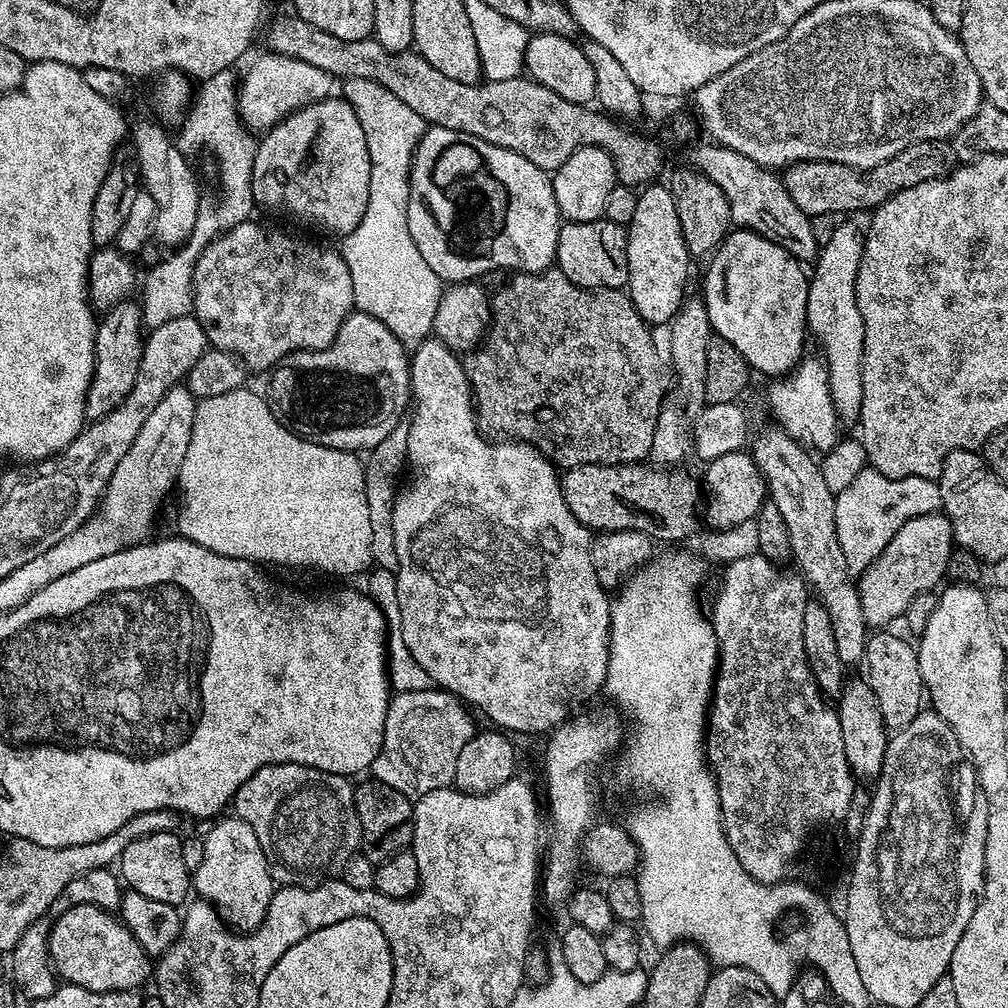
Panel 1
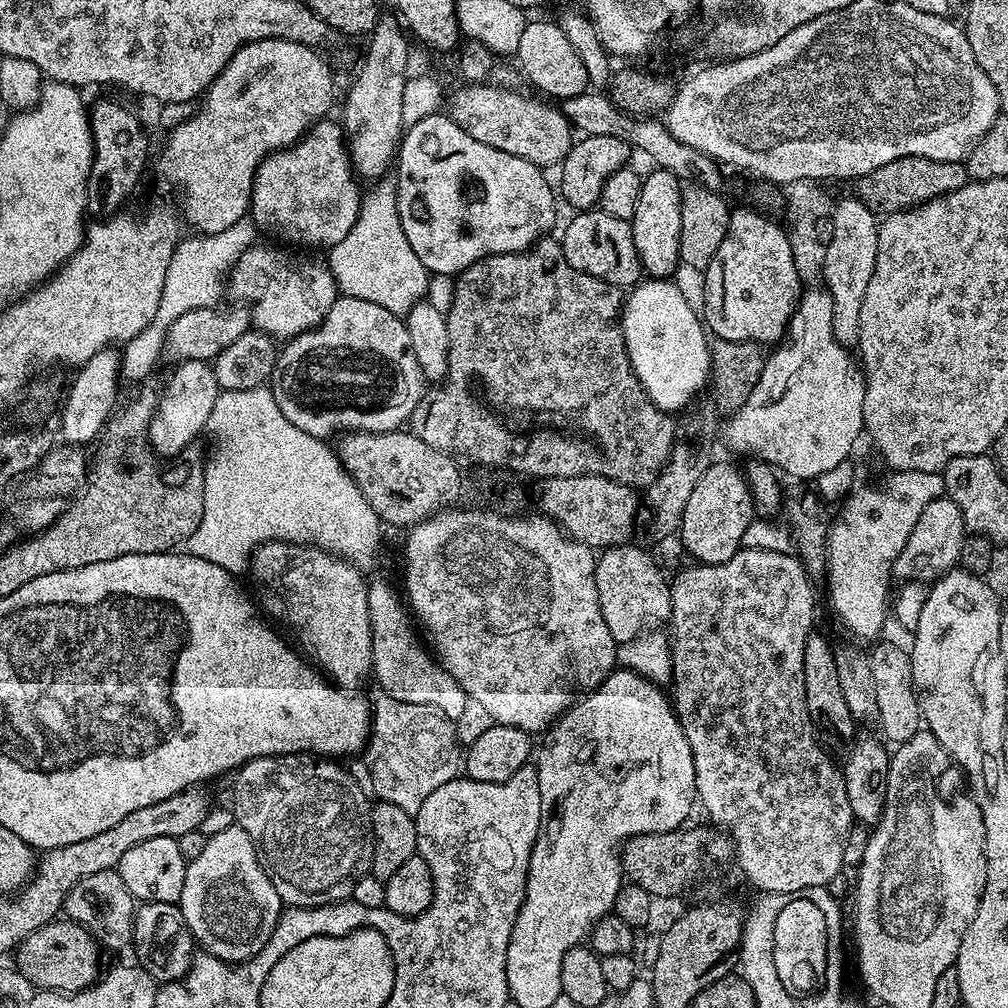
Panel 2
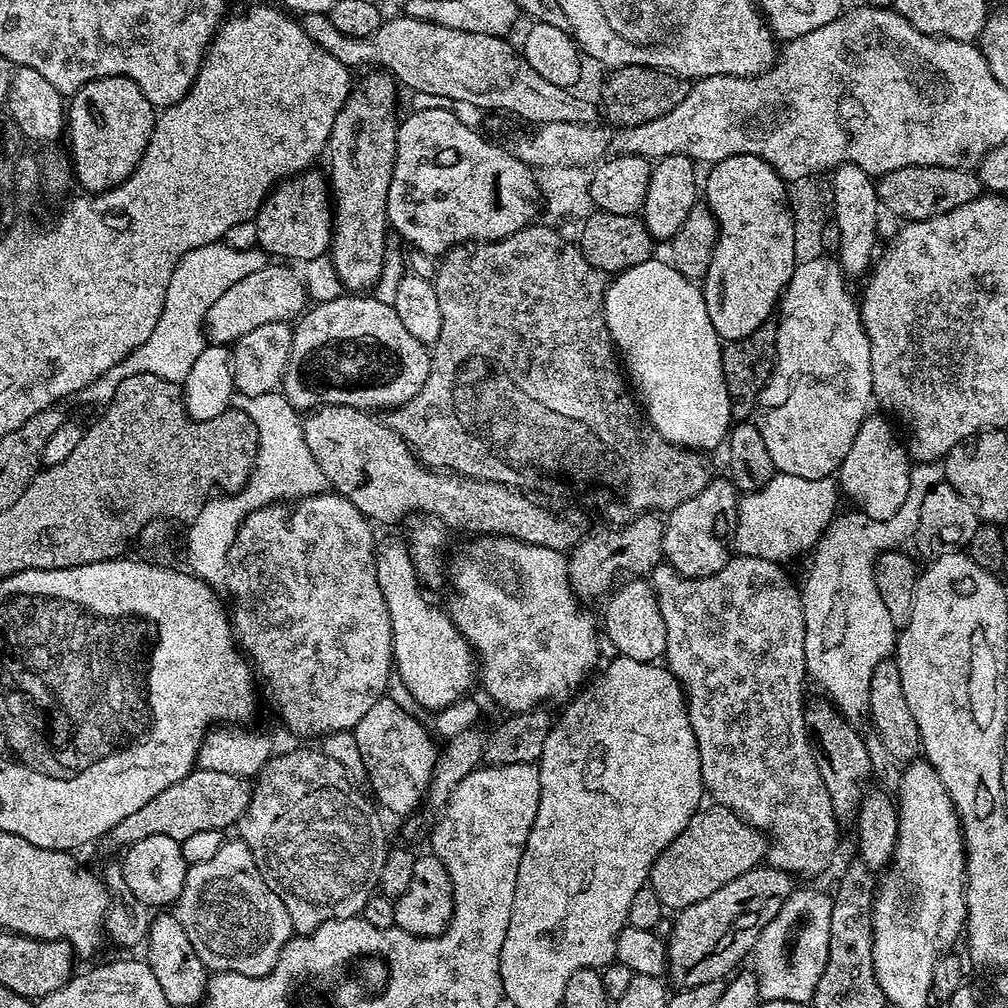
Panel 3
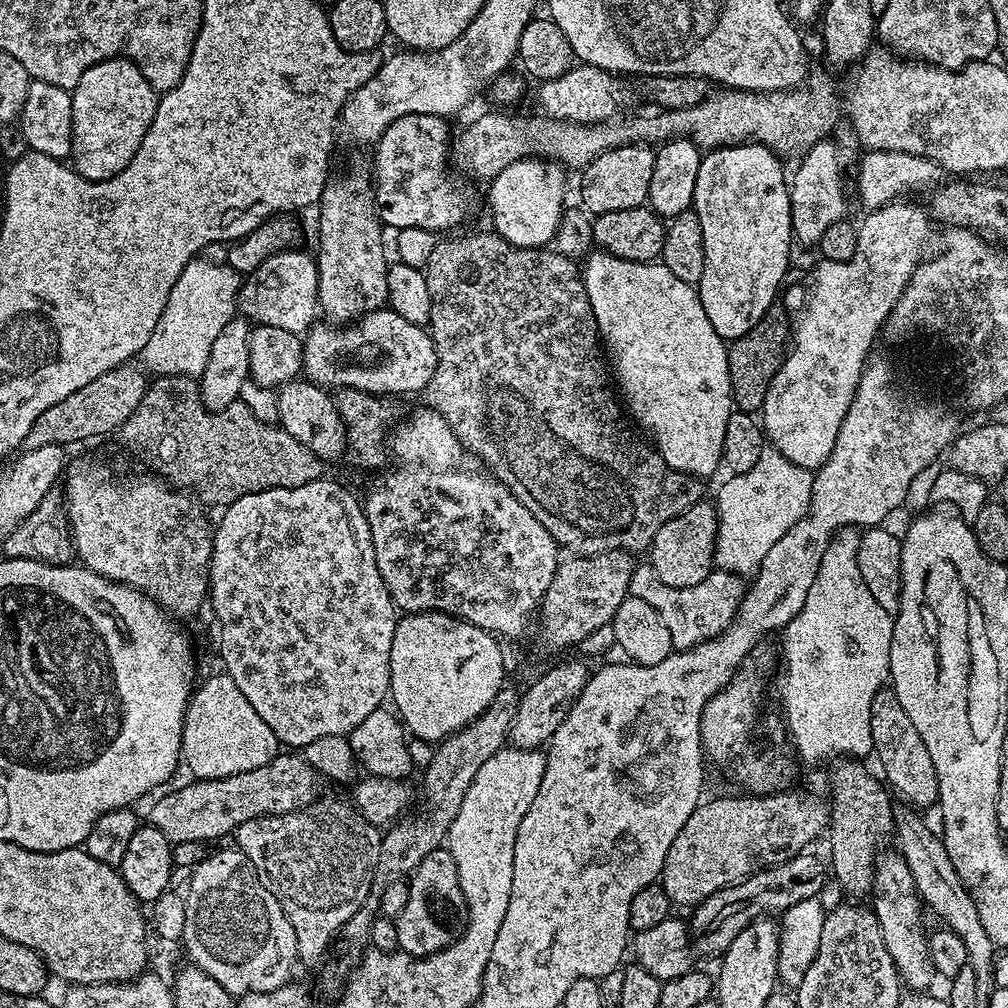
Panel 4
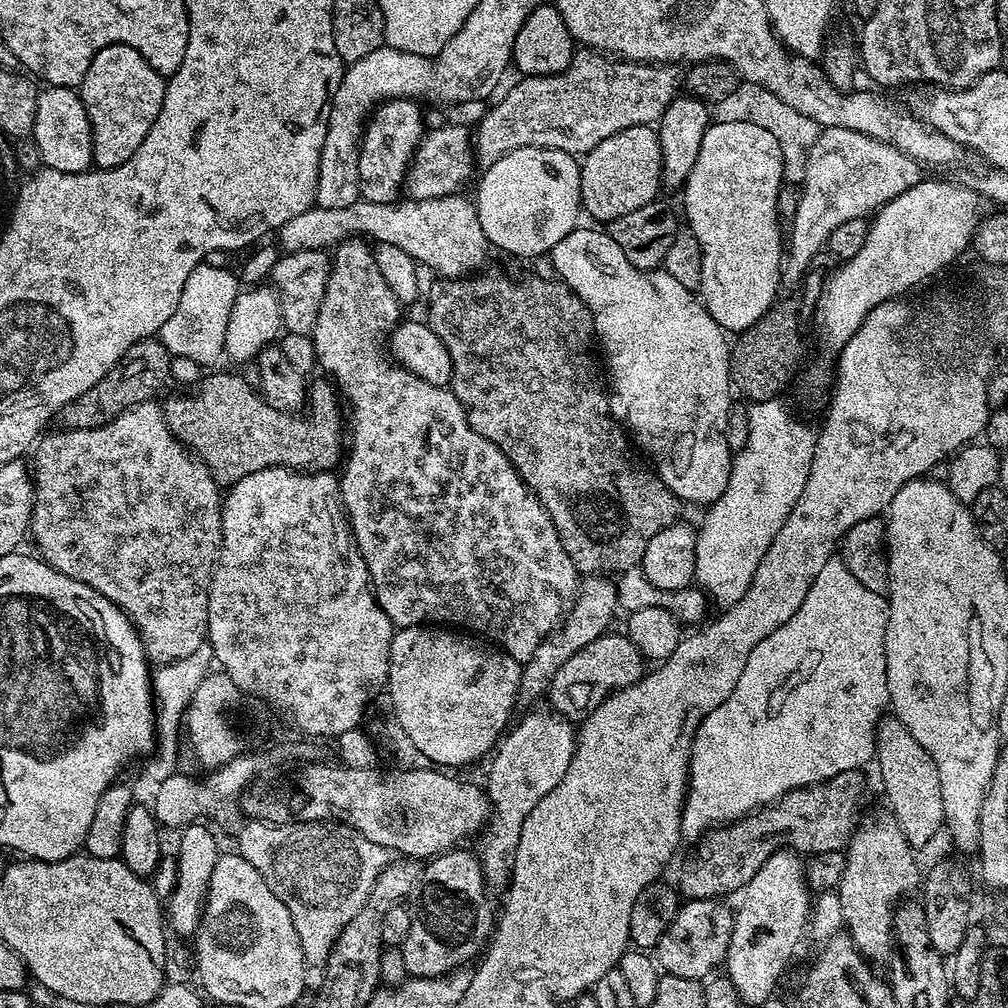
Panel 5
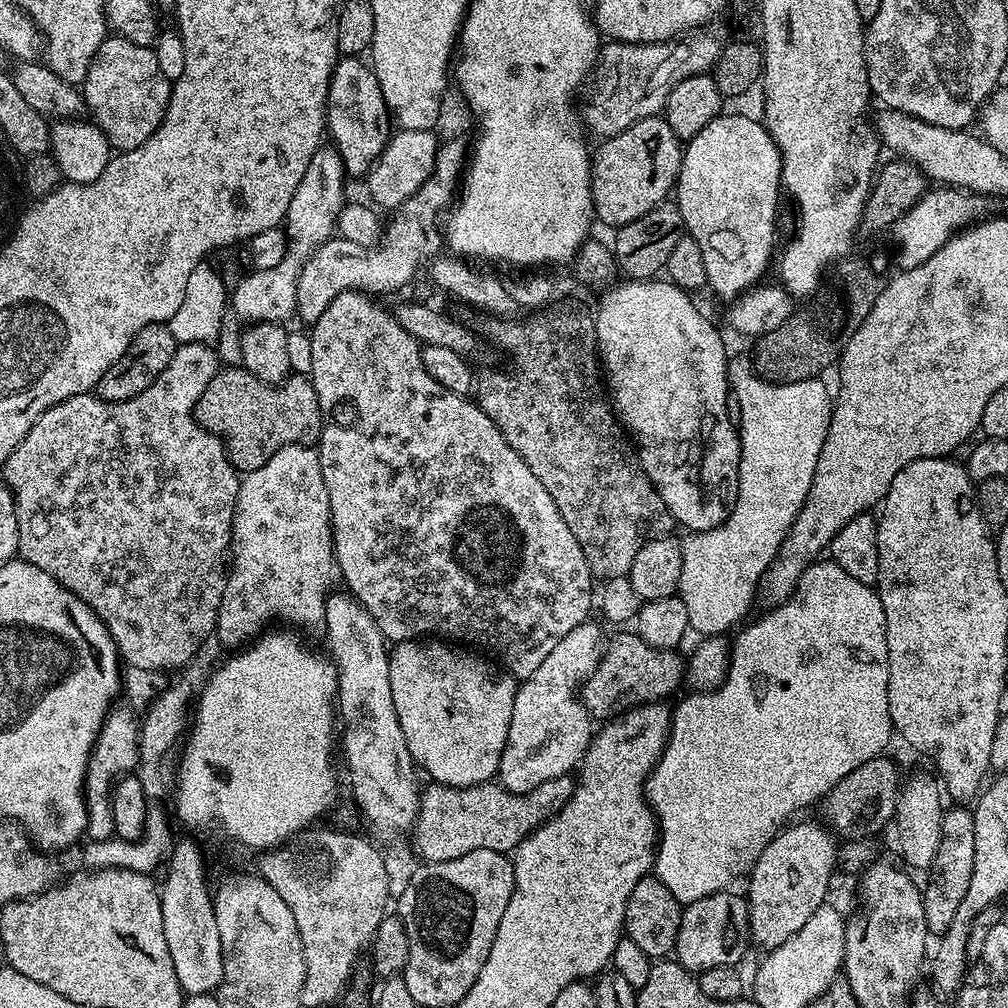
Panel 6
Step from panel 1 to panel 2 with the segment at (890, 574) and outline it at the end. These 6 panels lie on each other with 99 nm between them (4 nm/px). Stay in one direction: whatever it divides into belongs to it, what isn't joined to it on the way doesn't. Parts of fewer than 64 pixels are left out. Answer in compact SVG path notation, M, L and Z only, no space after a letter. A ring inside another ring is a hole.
M947 494L938 497L926 510L922 510L922 518L918 518L918 526L906 538L906 546L902 546L902 554L892 563L895 579L900 582L922 580L935 582L959 565L962 554L962 542L966 535L962 510Z

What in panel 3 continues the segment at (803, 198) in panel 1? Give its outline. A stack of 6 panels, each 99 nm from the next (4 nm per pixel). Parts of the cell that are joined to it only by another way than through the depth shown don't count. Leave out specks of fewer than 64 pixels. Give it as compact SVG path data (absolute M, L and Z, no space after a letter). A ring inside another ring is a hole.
M902 166L876 180L876 194L883 207L885 204L894 215L904 216L905 221L925 220L978 198L982 194L982 185L975 171L967 168Z

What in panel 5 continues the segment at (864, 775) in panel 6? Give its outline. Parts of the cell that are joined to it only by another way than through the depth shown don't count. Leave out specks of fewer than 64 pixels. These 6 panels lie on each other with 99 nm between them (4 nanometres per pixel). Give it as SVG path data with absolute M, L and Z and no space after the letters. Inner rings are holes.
M846 770L842 774L834 774L834 778L824 780L820 784L790 790L773 804L765 804L731 824L709 828L695 845L696 853L685 862L684 869L680 872L679 895L689 900L714 900L728 898L731 892L739 893L746 886L746 882L750 882L750 878L758 874L762 862L766 862L772 852L795 850L800 854L811 854L847 849L848 840L854 834L862 815L860 807L864 804L864 774L860 770Z

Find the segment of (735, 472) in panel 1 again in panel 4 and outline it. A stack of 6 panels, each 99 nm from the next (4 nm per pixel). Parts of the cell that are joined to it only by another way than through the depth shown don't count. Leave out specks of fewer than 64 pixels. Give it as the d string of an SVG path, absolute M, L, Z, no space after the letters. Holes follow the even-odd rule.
M701 502L690 506L678 518L670 518L658 534L654 534L650 545L650 563L652 568L666 582L666 586L685 588L698 586L702 578L706 578L714 571L716 558L716 535L718 534L718 518L716 506L712 502Z

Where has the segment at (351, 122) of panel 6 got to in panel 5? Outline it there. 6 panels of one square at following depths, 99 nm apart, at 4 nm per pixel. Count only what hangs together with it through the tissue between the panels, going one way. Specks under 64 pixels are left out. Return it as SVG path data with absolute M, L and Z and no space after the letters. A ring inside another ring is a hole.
M385 100L377 104L369 116L368 123L364 125L364 136L360 140L358 158L358 182L363 199L379 204L397 203L401 195L399 192L402 192L408 179L412 155L426 131L419 107L421 105L415 100Z

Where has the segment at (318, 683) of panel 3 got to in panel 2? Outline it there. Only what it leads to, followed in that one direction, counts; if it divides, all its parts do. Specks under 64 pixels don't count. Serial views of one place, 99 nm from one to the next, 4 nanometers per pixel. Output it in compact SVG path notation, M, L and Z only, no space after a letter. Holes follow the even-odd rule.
M272 540L268 544L259 544L252 551L250 576L256 579L257 586L264 591L260 596L261 601L259 600L262 608L264 603L263 611L273 621L281 620L296 635L295 643L303 649L307 659L337 688L360 690L364 679L368 680L372 672L372 632L367 601L369 581L364 580L365 573L347 560L341 560L321 548Z

